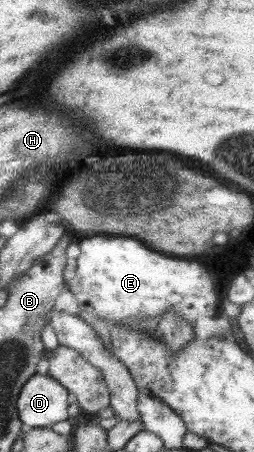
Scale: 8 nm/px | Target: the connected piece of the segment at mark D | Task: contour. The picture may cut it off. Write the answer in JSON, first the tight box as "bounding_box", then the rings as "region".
{"bounding_box":[16,373,70,428],"region":[[[37,373],[31,375],[17,395],[16,411],[19,422],[33,428],[49,428],[54,423],[67,420],[70,409],[66,401],[67,393],[68,391],[52,377]]]}

